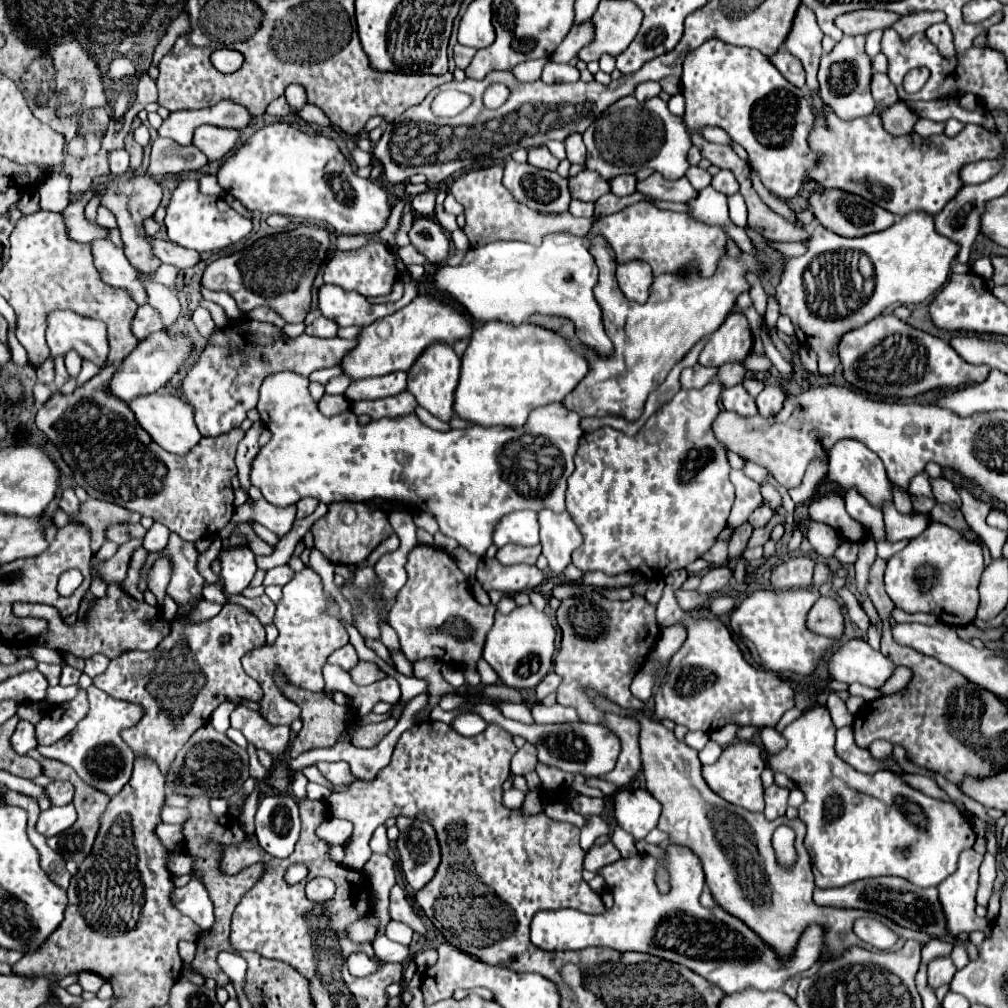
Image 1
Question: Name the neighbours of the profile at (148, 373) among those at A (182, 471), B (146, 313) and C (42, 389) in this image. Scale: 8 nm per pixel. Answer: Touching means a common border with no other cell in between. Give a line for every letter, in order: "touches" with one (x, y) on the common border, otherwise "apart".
A: touches (108, 390)
B: touches (149, 335)
C: apart

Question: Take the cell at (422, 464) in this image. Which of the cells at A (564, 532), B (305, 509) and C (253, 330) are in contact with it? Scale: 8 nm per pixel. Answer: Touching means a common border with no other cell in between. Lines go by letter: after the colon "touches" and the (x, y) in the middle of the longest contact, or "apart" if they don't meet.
A: touches (551, 510)
B: touches (307, 496)
C: touches (275, 373)

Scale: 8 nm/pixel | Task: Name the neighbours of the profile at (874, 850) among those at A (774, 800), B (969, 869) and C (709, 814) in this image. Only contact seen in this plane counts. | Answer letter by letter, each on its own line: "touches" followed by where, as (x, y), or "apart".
A: touches (782, 786)
B: touches (957, 866)
C: touches (807, 850)

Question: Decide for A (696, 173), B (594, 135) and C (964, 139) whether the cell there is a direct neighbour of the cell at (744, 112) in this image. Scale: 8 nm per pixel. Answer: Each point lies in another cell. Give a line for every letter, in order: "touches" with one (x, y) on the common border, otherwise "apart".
A: apart
B: touches (685, 124)
C: touches (813, 151)

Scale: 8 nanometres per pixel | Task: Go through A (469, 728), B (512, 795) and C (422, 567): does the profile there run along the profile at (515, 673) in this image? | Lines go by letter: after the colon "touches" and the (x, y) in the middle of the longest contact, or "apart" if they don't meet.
A: apart
B: apart
C: touches (487, 633)

